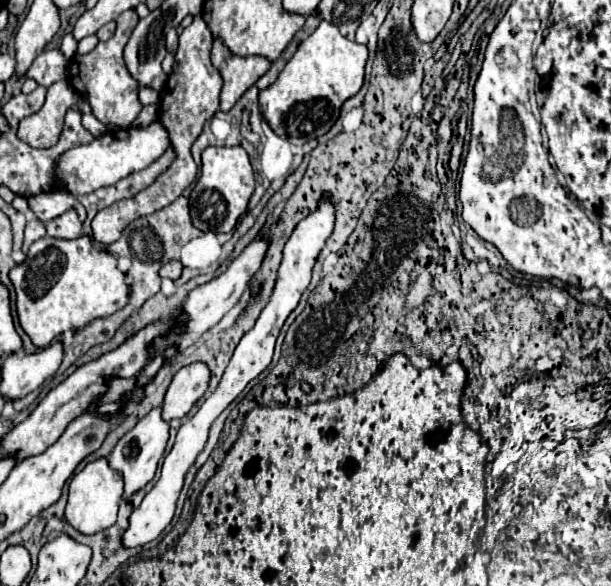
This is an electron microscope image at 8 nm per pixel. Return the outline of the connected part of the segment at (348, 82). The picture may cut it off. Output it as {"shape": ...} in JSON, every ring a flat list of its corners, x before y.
{"shape":[[322,22,304,42,300,42,278,80,260,92,264,120,280,138,296,146,326,134,336,122,342,102,362,88,366,58,368,50,364,44,350,42,336,26]]}

